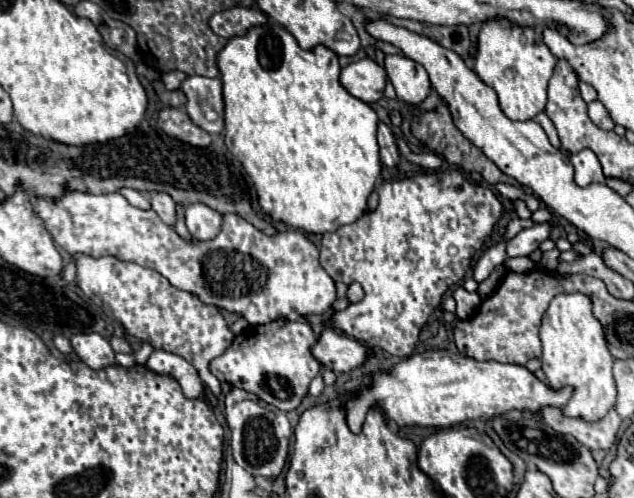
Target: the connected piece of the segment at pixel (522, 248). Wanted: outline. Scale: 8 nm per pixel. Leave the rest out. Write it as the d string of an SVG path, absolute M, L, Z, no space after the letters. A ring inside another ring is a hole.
M534 225L530 229L520 231L516 237L506 241L506 255L508 259L512 257L522 257L522 255L530 255L534 249L538 249L538 245L548 239L550 235L550 225Z

